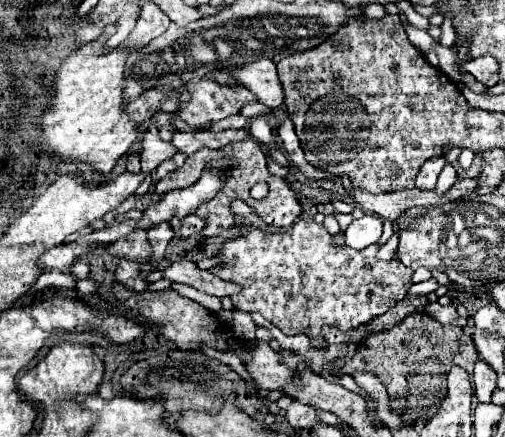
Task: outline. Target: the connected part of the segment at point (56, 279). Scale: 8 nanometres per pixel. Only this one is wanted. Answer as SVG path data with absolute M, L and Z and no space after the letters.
M51 269L51 271L45 271L39 281L33 285L31 291L43 291L47 287L67 287L67 289L73 289L77 283L77 277L73 275L65 275L61 273L59 269Z

